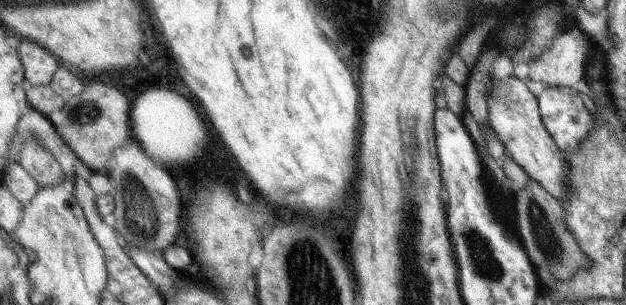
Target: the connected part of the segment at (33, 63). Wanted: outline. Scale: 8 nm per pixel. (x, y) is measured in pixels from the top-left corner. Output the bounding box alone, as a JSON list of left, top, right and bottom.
[18,38,62,85]

